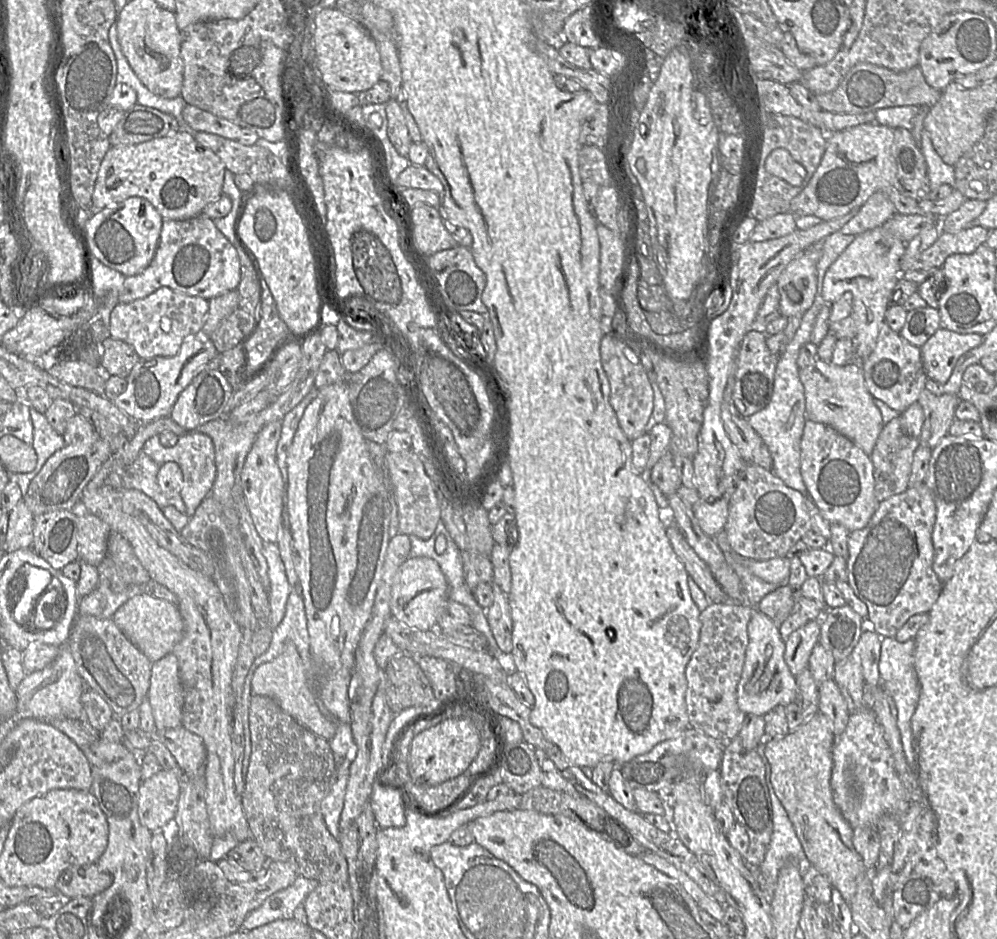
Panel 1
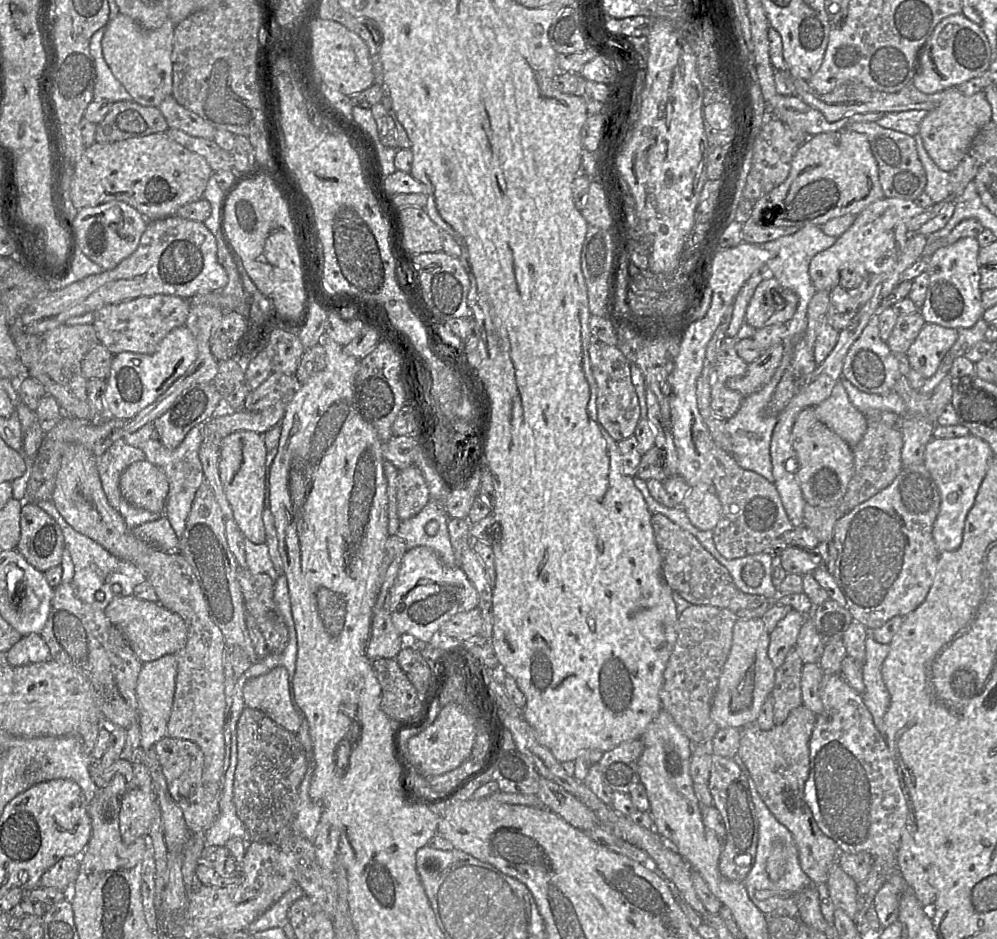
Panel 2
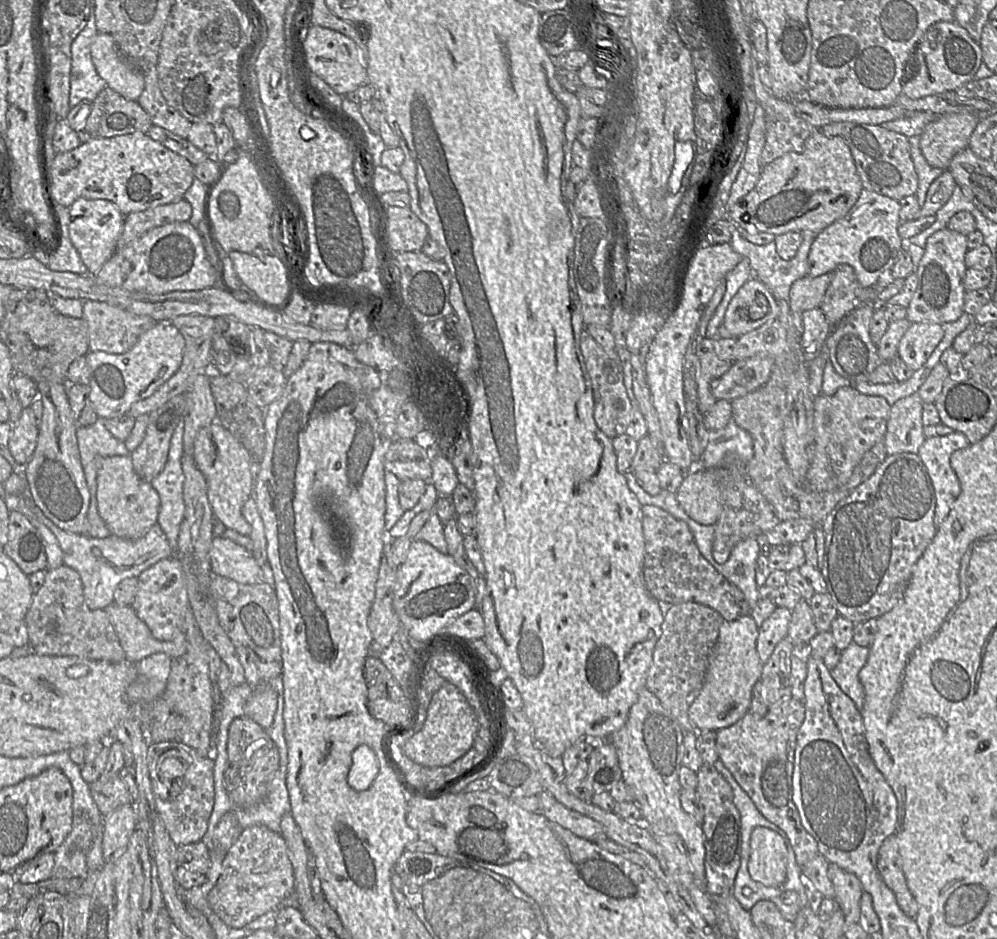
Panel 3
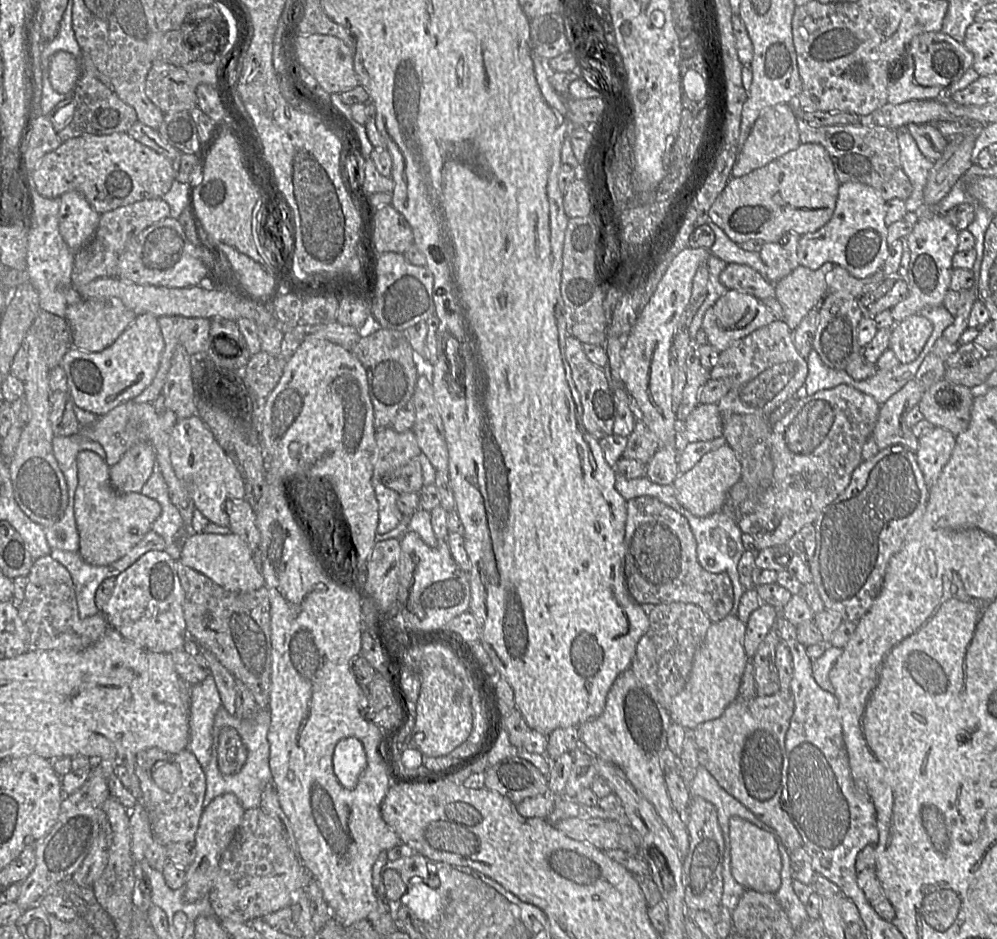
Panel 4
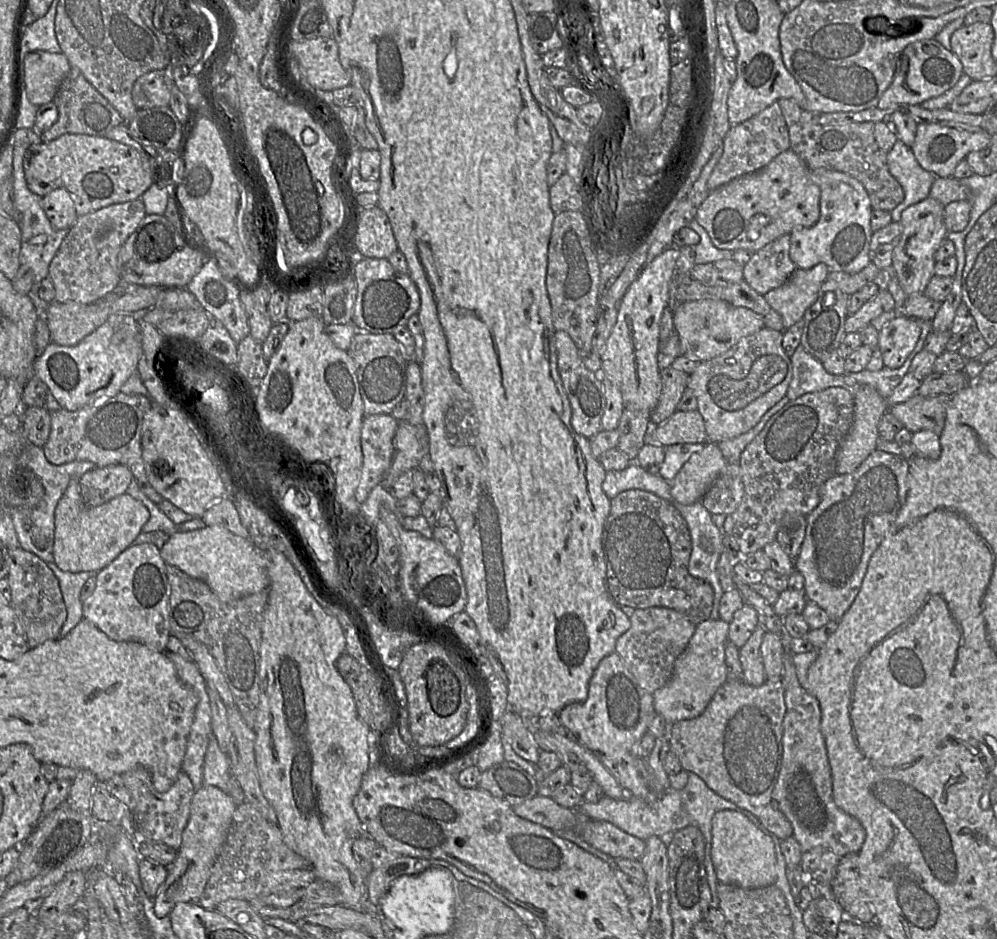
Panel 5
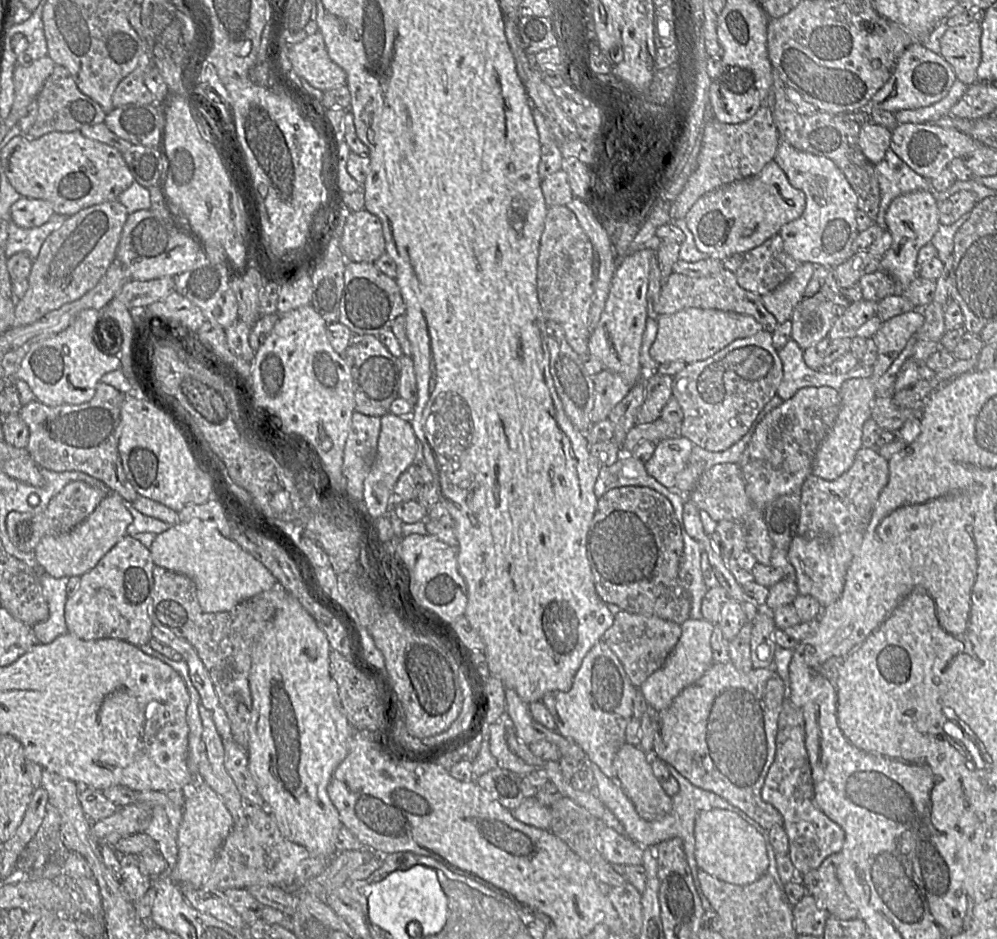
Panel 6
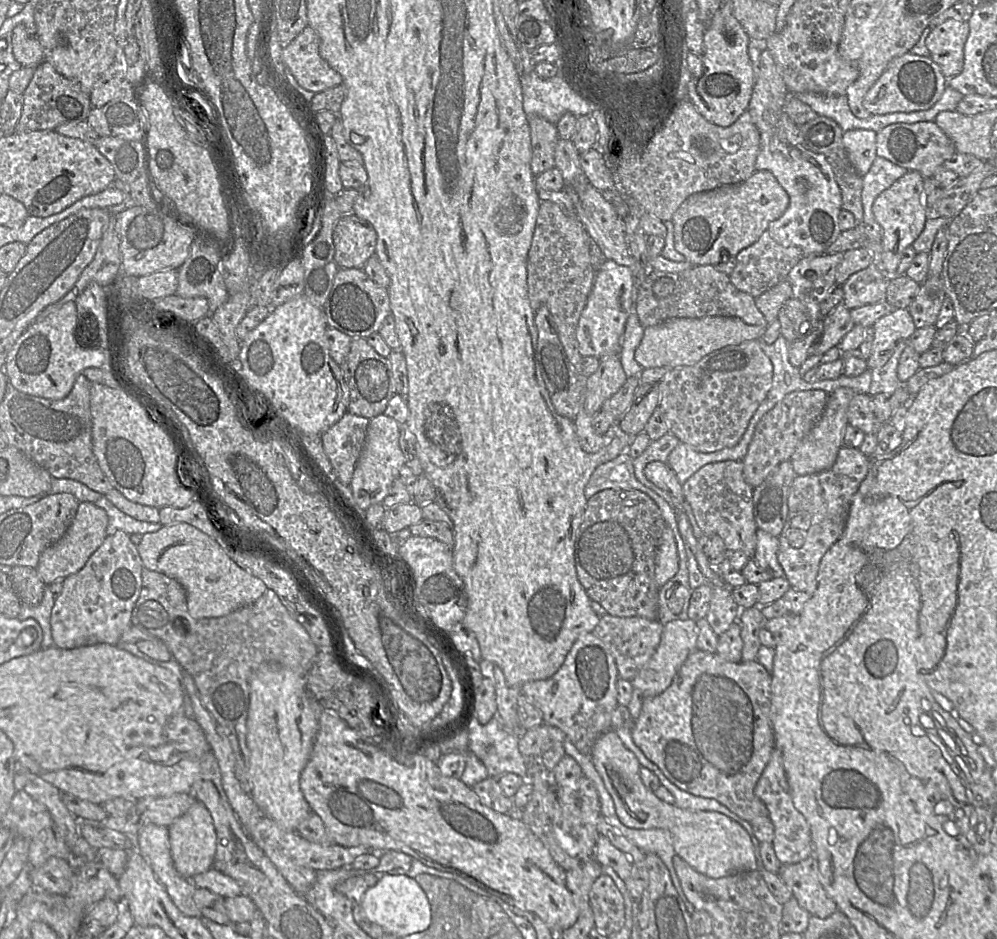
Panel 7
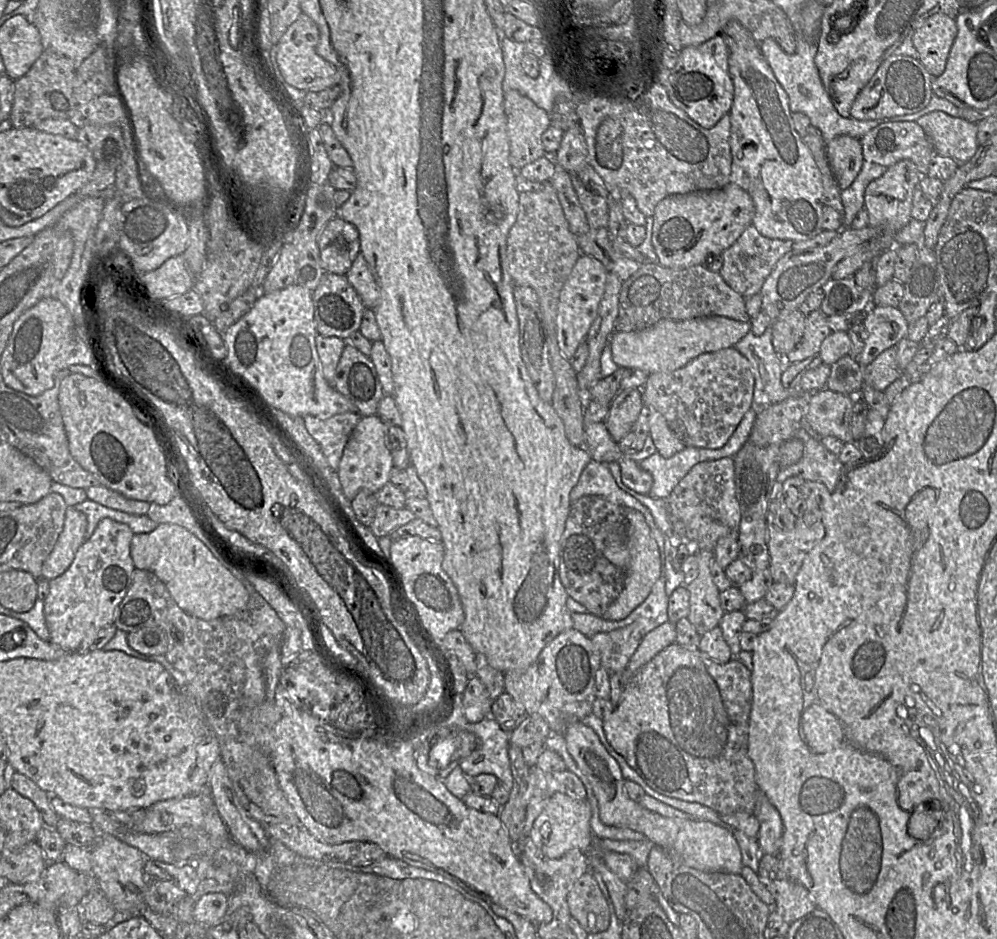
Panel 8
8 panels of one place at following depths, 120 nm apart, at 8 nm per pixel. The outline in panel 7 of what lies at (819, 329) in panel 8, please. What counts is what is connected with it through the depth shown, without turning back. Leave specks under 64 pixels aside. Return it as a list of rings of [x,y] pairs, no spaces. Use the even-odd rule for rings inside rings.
[[[839,304],[824,317],[821,339],[818,345],[810,349],[810,356],[823,355],[831,348],[836,347],[843,337],[856,326],[850,312],[851,310],[843,304]]]

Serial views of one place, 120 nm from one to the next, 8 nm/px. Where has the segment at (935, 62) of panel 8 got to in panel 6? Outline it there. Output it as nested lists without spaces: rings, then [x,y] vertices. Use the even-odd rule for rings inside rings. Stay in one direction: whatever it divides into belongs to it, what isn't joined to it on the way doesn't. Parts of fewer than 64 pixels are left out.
[[[970,22],[948,27],[940,38],[939,54],[951,65],[956,79],[967,86],[976,82],[981,61],[981,25]]]

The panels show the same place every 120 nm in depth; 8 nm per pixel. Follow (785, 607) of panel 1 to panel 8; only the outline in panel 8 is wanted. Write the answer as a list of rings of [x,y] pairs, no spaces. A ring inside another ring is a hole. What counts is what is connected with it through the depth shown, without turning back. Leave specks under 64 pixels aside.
[[[584,496],[571,504],[558,553],[560,581],[569,597],[596,616],[604,613],[624,587],[625,570],[610,562],[604,552],[626,545],[627,521],[625,508],[601,496]]]

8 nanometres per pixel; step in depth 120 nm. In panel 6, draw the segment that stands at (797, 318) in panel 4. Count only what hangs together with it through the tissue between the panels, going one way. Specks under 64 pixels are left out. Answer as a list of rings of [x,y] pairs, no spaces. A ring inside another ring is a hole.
[[[802,263],[777,289],[762,296],[765,308],[779,324],[791,320],[793,312],[805,297],[805,289],[820,264]]]

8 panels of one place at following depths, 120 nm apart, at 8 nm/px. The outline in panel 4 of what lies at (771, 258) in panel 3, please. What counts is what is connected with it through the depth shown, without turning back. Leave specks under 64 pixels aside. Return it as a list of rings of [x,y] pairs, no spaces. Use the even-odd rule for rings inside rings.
[[[708,220],[706,225],[713,230],[716,236],[716,240],[710,248],[712,255],[728,264],[737,263],[750,266],[766,279],[767,267],[761,259],[760,252],[743,250],[740,244],[732,241],[712,220]]]

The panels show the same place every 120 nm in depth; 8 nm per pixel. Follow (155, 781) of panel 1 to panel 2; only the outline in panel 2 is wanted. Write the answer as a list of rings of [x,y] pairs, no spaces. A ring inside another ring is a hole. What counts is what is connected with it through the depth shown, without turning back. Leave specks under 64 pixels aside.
[[[130,787],[122,798],[121,812],[119,817],[122,840],[126,844],[132,843],[141,836],[148,835],[156,815],[161,815],[154,791],[147,793],[138,787]]]

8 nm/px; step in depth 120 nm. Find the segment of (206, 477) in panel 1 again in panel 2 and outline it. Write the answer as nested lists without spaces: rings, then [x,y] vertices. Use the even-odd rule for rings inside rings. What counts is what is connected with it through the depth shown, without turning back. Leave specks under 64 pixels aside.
[[[146,424],[136,432],[124,437],[123,441],[142,450],[150,463],[153,463],[165,472],[169,482],[169,491],[164,503],[163,515],[169,520],[179,538],[185,529],[195,493],[200,485],[205,482],[202,463],[199,459],[199,450],[203,441],[201,426],[192,428],[182,442],[173,449],[165,447],[160,442],[153,424]]]

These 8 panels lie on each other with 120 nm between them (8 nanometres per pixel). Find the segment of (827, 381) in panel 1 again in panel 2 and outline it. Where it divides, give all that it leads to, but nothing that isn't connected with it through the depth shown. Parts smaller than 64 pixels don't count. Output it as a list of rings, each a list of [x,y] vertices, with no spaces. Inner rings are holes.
[[[840,380],[828,398],[813,408],[816,417],[852,447],[867,431],[866,415],[852,404]]]

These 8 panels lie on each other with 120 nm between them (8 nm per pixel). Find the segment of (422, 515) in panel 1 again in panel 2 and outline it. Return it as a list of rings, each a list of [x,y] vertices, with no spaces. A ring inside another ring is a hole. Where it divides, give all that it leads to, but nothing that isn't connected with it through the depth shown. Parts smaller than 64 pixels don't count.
[[[408,466],[397,476],[397,512],[400,520],[417,515],[429,500],[429,489],[419,468]]]

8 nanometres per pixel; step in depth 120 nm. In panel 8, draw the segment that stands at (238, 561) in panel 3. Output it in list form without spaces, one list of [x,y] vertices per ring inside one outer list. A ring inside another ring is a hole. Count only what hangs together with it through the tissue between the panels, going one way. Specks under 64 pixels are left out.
[[[158,524],[150,533],[133,535],[130,554],[135,568],[153,573],[165,584],[177,605],[198,619],[212,621],[235,614],[244,609],[250,599],[246,585],[232,574],[217,552],[214,554],[199,538],[179,525]]]

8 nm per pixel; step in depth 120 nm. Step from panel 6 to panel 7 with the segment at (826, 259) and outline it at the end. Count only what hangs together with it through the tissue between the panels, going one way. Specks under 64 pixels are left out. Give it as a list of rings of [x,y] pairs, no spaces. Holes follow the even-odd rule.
[[[755,79],[747,112],[760,133],[761,150],[755,168],[770,171],[790,199],[787,210],[769,224],[767,231],[777,243],[798,247],[804,256],[825,254],[842,232],[839,225],[842,195],[831,165],[822,154],[805,147],[799,126],[785,111],[785,101],[777,101],[763,79]]]

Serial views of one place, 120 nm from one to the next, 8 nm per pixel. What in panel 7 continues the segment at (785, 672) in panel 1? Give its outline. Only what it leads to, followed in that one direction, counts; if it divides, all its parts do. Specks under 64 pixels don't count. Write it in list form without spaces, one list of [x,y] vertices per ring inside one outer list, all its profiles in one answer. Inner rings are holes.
[[[673,620],[663,624],[660,643],[648,663],[630,681],[643,698],[661,694],[672,683],[688,655],[697,650],[698,629],[693,620]]]

